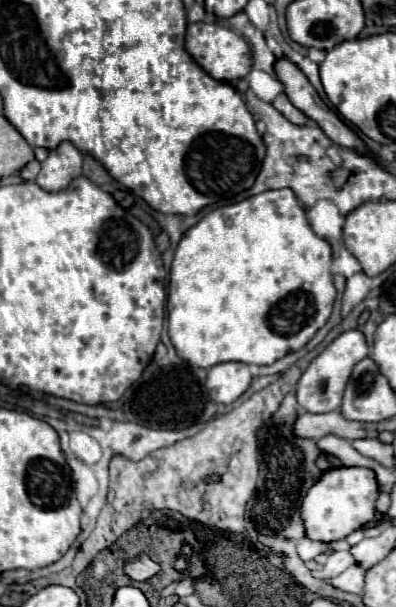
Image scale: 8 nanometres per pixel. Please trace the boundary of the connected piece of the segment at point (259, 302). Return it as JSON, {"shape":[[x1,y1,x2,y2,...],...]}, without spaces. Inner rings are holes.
{"shape":[[278,189,278,191,264,191,260,195,254,195,250,199,244,199,234,205,226,205,220,209,210,211,204,219,200,219,194,227,190,227,182,241,178,243,172,267,170,267,170,285,168,285,168,335,170,341,178,353,180,359,188,361,192,367,202,367,210,369,218,363,226,361,240,361,240,363,254,363,254,365,272,365,274,361,282,359,284,355,302,349,314,333,328,321,334,299,336,299,336,289,332,283,332,249,326,239,320,239,310,223,306,221,306,211,294,197,294,191,288,189]]}

